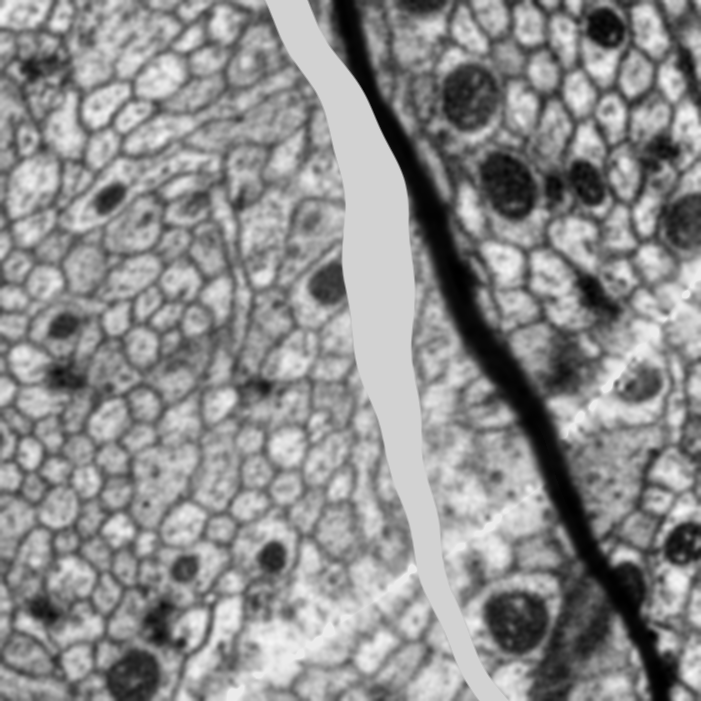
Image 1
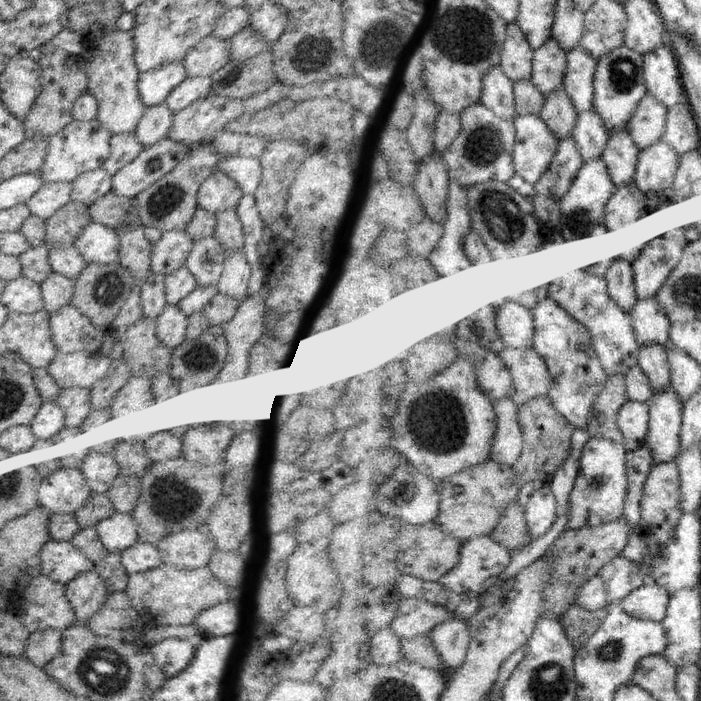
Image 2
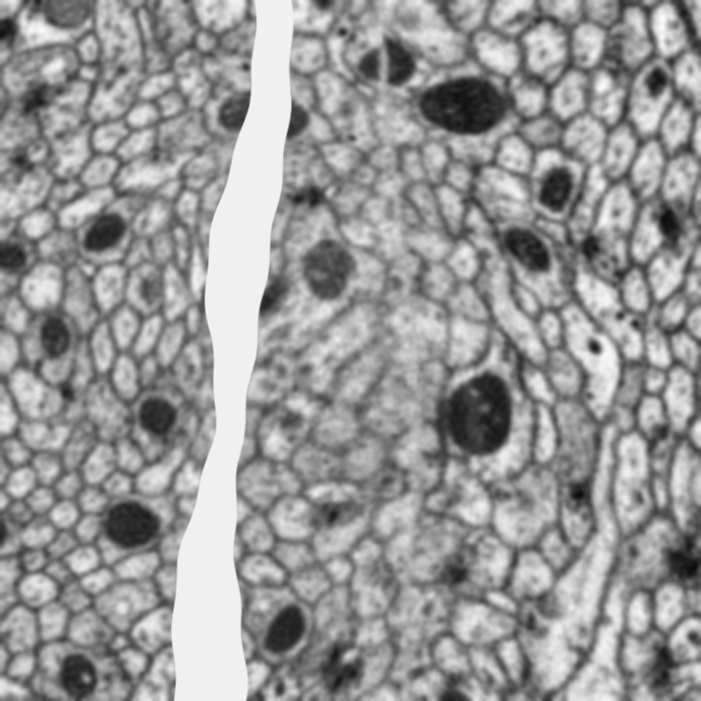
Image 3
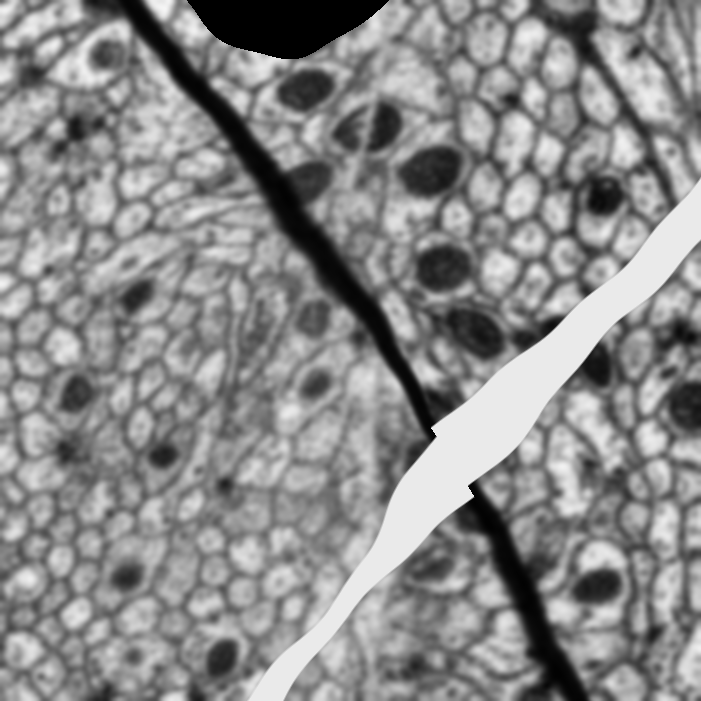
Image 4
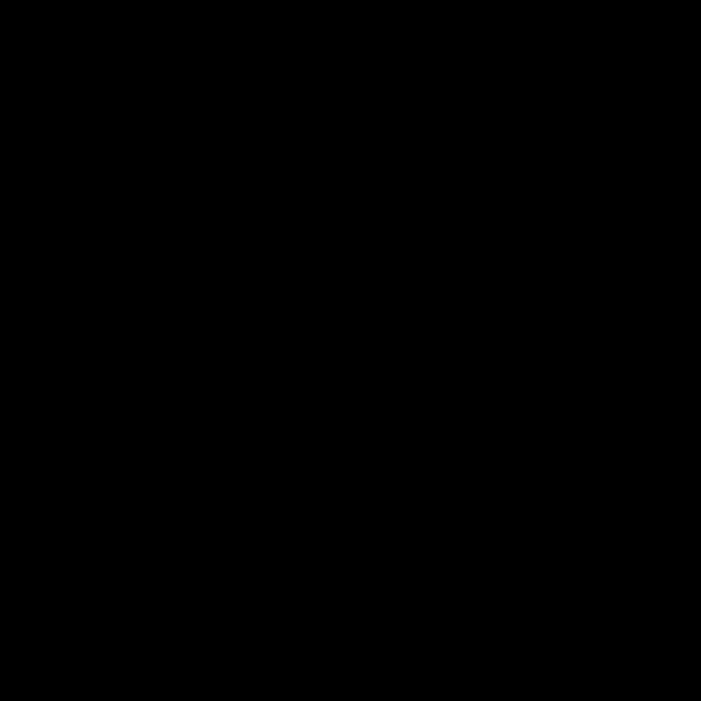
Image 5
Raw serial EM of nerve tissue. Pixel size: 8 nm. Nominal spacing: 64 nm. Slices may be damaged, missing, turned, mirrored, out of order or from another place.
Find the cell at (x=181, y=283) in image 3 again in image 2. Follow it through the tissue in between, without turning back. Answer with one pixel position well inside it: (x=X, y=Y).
(x=235, y=280)

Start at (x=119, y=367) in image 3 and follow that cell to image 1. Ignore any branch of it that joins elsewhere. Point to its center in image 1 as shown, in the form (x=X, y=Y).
(x=142, y=344)

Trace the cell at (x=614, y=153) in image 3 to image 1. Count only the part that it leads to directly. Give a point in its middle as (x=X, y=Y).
(x=581, y=94)

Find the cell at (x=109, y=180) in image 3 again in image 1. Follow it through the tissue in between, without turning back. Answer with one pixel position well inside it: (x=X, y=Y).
(x=103, y=147)

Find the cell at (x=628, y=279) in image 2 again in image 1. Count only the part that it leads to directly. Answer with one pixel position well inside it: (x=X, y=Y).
(x=620, y=232)

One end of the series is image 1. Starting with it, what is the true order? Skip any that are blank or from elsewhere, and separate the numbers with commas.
1, 4, 2, 3

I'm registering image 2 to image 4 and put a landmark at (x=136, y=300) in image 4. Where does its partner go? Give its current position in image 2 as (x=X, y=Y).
(x=161, y=205)

